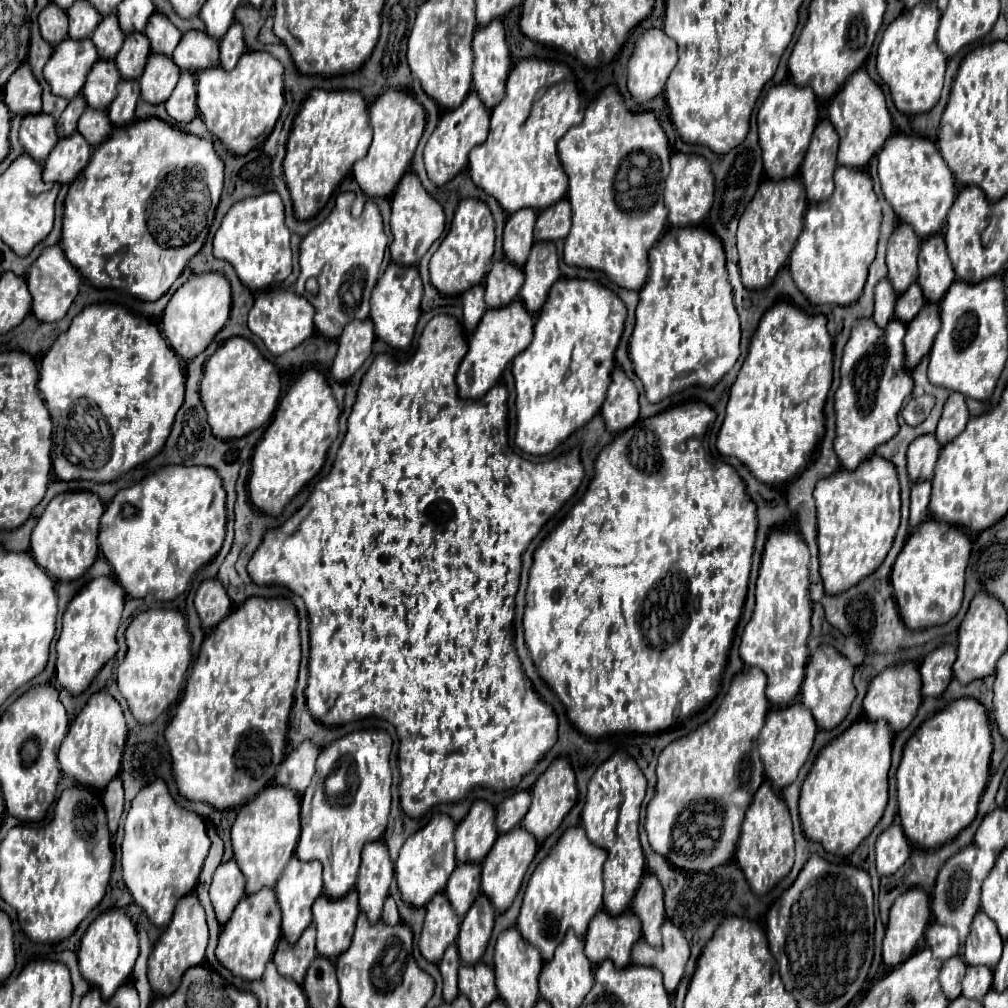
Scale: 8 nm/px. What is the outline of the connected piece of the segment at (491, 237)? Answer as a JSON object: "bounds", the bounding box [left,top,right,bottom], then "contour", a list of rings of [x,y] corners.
{"bounds":[429,198,495,296],"contour":[[[465,198],[463,202],[459,202],[455,210],[449,234],[443,238],[441,246],[431,256],[429,262],[431,284],[441,294],[457,296],[463,294],[467,288],[483,282],[493,256],[493,246],[495,246],[495,222],[489,206],[475,198]]]}

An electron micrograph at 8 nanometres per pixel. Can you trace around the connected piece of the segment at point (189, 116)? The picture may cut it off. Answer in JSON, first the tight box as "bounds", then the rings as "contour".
{"bounds":[165,74,197,122],"contour":[[[181,74],[173,94],[165,102],[167,112],[177,122],[189,122],[197,116],[197,98],[195,98],[195,76]]]}

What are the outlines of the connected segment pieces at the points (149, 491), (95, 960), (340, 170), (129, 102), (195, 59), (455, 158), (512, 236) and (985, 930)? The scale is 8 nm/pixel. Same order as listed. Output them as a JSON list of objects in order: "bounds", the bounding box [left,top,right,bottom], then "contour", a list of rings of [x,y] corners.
[{"bounds":[99,466,225,600],"contour":[[[161,466],[135,488],[119,490],[105,506],[99,522],[99,546],[113,572],[131,598],[153,594],[157,600],[175,600],[191,576],[209,564],[225,538],[225,490],[221,478],[209,466]]]},{"bounds":[77,910,139,1000],"contour":[[[123,910],[103,912],[99,918],[91,922],[87,932],[83,934],[77,956],[79,956],[79,970],[83,978],[91,986],[99,988],[101,996],[109,1000],[113,992],[129,980],[129,974],[139,956],[139,934],[137,934],[135,924]]]},{"bounds":[283,90,371,220],"contour":[[[311,90],[309,98],[303,102],[295,122],[293,130],[287,140],[287,154],[283,160],[283,170],[285,170],[285,180],[291,192],[295,216],[299,220],[307,220],[315,216],[329,200],[333,194],[335,186],[343,180],[343,176],[351,170],[355,160],[363,158],[369,150],[371,144],[371,128],[369,128],[369,108],[363,100],[363,96],[355,90]]]},{"bounds":[109,80,139,126],"contour":[[[121,80],[115,102],[109,106],[109,118],[115,126],[125,126],[135,120],[135,106],[139,100],[139,80]]]},{"bounds":[173,30,219,72],"contour":[[[189,30],[181,36],[179,46],[173,52],[173,62],[181,70],[199,72],[219,64],[219,40],[211,38],[205,32]]]},{"bounds":[423,90,489,186],"contour":[[[471,90],[459,108],[447,110],[441,114],[439,126],[427,140],[423,160],[425,160],[425,170],[427,170],[429,180],[437,186],[443,186],[451,178],[455,178],[467,166],[469,150],[481,144],[487,138],[487,134],[489,134],[489,112],[479,100],[479,96]]]},{"bounds":[503,208,537,266],"contour":[[[533,208],[517,210],[509,214],[503,234],[503,250],[505,258],[517,266],[523,266],[529,258],[529,250],[533,246],[533,228],[535,228],[537,212]]]},{"bounds":[965,912,1003,968],"contour":[[[979,912],[973,918],[973,932],[975,932],[975,944],[967,940],[965,944],[965,960],[969,966],[985,964],[989,968],[995,968],[995,962],[1001,958],[1001,948],[1003,948],[1003,938],[997,932],[995,922],[987,918],[987,914]]]}]

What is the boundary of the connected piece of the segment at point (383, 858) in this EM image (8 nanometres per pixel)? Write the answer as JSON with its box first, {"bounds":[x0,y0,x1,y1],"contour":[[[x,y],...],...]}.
{"bounds":[357,840,393,922],"contour":[[[375,840],[363,846],[357,892],[359,892],[359,906],[367,914],[369,922],[377,922],[381,918],[383,902],[389,894],[391,880],[393,880],[393,862],[389,858],[385,842]]]}

